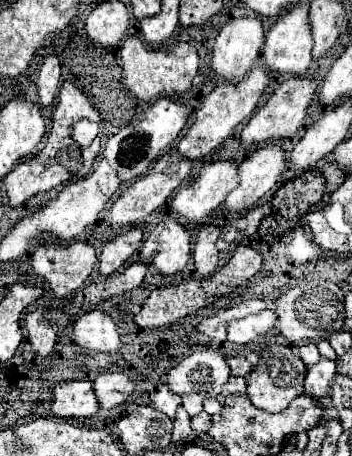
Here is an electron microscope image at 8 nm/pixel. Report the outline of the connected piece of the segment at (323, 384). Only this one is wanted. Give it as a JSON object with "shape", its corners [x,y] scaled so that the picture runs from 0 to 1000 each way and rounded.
{"shape":[[[912,787],[895,800],[872,800],[866,818],[866,862],[889,866],[895,875],[918,875],[952,831],[952,792]]]}

